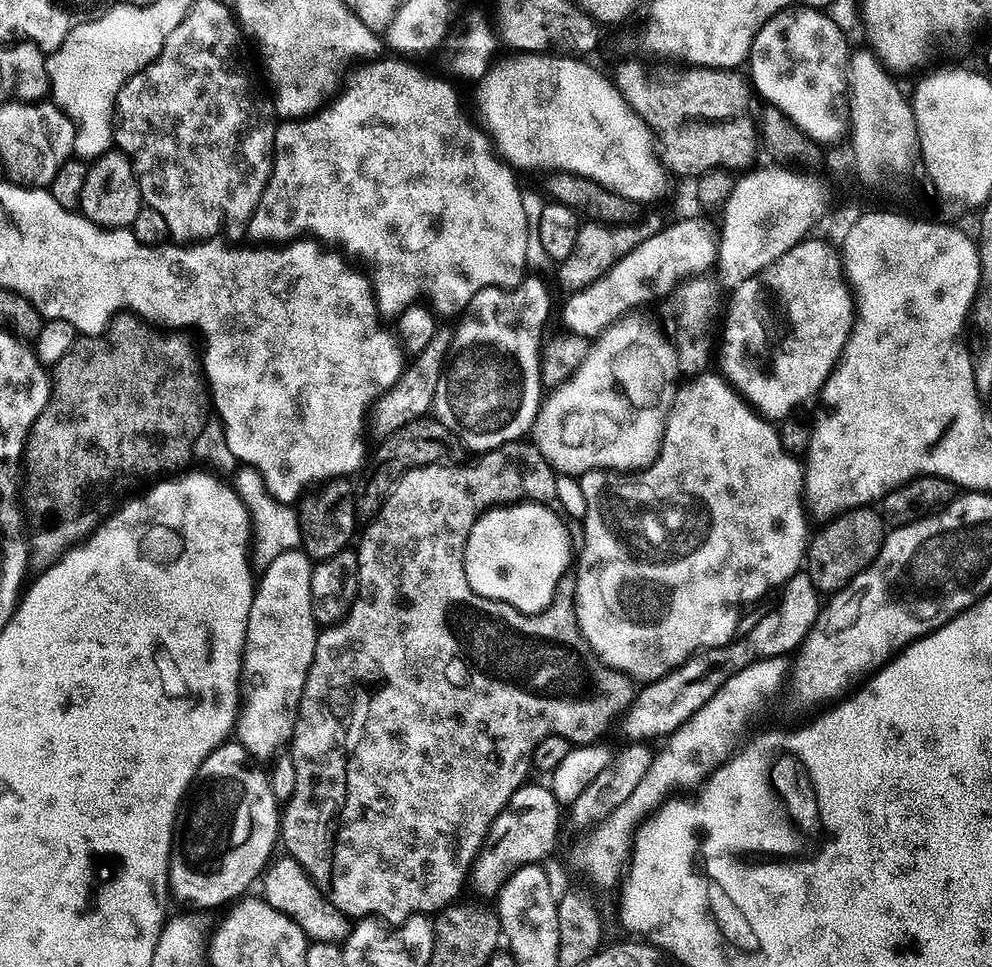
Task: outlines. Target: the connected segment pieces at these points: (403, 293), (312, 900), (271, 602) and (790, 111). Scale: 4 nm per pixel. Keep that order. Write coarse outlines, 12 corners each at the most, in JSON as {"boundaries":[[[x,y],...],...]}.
{"boundaries":[[[353,67],[277,123],[252,242],[385,317],[517,288],[517,173],[450,81]],[[280,854],[262,873],[262,899],[312,942],[350,931],[304,867]],[[312,559],[263,565],[235,739],[257,761],[291,741],[318,635]],[[793,6],[758,30],[755,95],[824,146],[850,128],[846,33]]]}

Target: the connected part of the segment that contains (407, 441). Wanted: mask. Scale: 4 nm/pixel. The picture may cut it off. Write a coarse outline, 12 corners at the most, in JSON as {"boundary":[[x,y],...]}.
{"boundary":[[435,418],[409,422],[355,497],[376,515],[410,468],[458,464],[466,449]]}

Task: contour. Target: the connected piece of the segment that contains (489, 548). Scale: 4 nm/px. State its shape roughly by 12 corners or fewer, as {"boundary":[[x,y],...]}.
{"boundary":[[554,511],[484,512],[463,551],[470,588],[543,613],[574,558]]}

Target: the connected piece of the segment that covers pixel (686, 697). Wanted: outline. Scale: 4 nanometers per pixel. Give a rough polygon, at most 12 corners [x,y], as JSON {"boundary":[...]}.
{"boundary":[[807,574],[779,589],[764,628],[645,683],[632,742],[667,738],[738,670],[791,657],[822,607]]}

